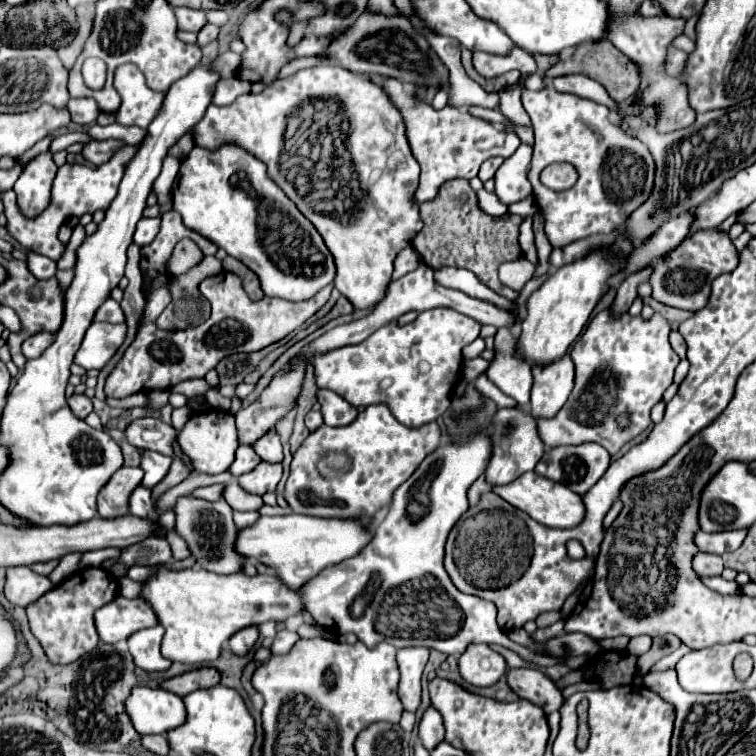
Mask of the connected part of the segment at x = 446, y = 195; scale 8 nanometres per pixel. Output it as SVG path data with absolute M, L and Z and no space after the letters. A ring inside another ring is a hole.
M447 180L437 198L433 202L423 202L419 206L423 230L415 236L413 248L421 254L421 260L433 270L443 266L455 266L471 270L485 286L495 290L497 294L517 300L519 292L507 288L497 278L497 268L507 260L521 258L519 246L519 226L523 222L521 216L505 214L501 218L493 218L479 208L479 200L469 180Z

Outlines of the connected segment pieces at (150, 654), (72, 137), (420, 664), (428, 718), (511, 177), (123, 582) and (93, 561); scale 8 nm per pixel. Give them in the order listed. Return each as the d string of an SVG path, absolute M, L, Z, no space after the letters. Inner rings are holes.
M155 626L149 630L135 632L129 638L129 652L139 668L145 672L163 672L171 668L171 660L161 656L161 642L163 642L165 630L163 626Z
M68 132L54 139L49 147L49 150L52 154L54 154L58 151L66 150L74 143L86 144L91 140L93 140L93 138L85 132Z
M401 648L397 650L397 664L401 670L399 698L407 712L417 712L421 704L421 674L429 660L427 648Z
M429 708L423 714L423 720L419 722L419 738L421 738L421 744L429 752L433 752L445 740L445 728L441 722L441 714L435 708Z
M521 144L517 152L507 158L495 174L495 194L505 204L515 204L533 194L531 182L527 178L533 158L533 146Z
M121 578L119 580L119 594L125 596L125 598L137 598L141 594L141 588L143 588L143 584L135 582L131 578Z
M112 547L85 552L81 557L80 567L89 568L100 566L106 559L118 558L120 553L120 549Z

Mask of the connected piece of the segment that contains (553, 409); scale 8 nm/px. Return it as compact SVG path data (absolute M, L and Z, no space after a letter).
M563 356L545 368L533 366L533 390L531 390L531 416L553 418L563 408L575 386L575 370L571 356Z

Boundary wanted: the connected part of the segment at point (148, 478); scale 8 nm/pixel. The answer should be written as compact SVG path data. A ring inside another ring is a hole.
M145 450L143 452L143 460L141 460L141 468L145 472L143 486L147 486L147 488L157 486L169 474L171 462L173 462L173 458L169 458L169 456L163 456L159 452Z

